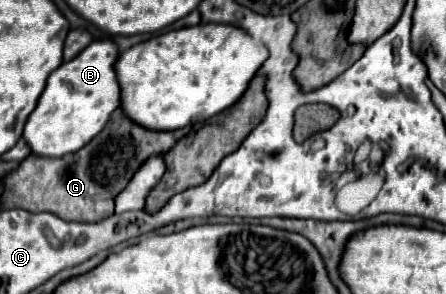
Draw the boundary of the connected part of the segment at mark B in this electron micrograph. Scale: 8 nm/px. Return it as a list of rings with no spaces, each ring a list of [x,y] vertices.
[[[110,39],[92,41],[78,57],[62,63],[50,73],[46,89],[42,91],[40,101],[30,113],[22,133],[32,155],[62,157],[66,153],[74,153],[104,129],[110,113],[118,107],[120,89],[114,77],[116,59],[118,49]]]

